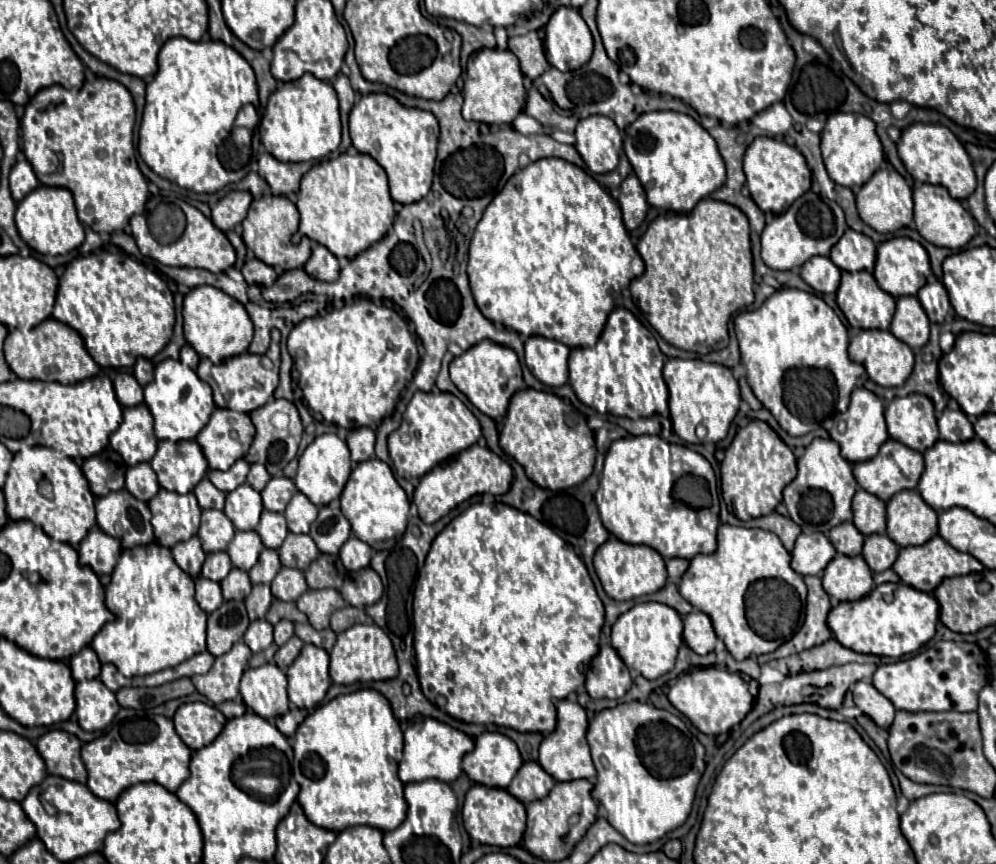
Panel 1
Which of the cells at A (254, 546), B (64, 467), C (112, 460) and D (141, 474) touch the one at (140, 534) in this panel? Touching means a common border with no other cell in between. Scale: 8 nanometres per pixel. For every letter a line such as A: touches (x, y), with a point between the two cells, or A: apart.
A: apart
B: touches (95, 510)
C: touches (109, 491)
D: touches (135, 495)

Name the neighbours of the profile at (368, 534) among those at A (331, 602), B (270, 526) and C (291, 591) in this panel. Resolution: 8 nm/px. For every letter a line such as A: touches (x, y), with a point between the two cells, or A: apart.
A: apart
B: apart
C: apart

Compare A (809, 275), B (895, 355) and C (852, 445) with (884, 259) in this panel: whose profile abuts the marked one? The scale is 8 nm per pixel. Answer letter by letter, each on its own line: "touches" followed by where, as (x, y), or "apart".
A: apart
B: apart
C: apart

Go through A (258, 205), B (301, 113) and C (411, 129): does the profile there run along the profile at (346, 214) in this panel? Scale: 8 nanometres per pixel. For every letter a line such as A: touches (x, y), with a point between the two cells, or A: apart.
A: touches (297, 229)
B: touches (326, 157)
C: touches (382, 167)

